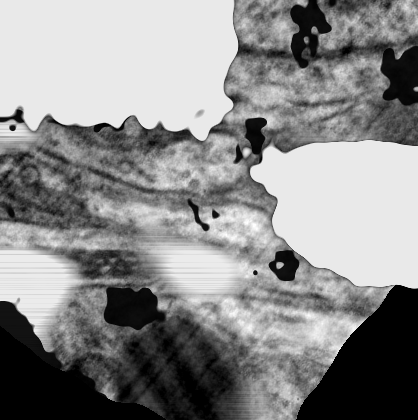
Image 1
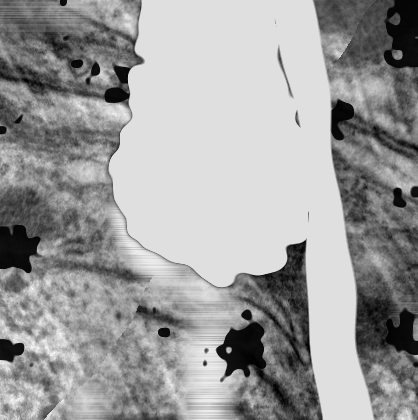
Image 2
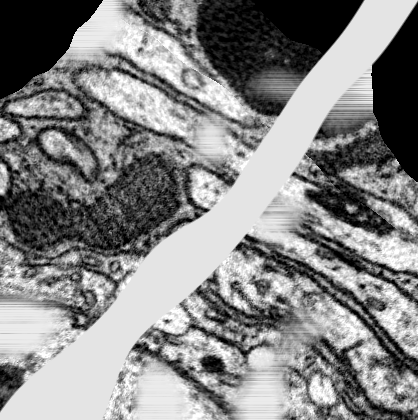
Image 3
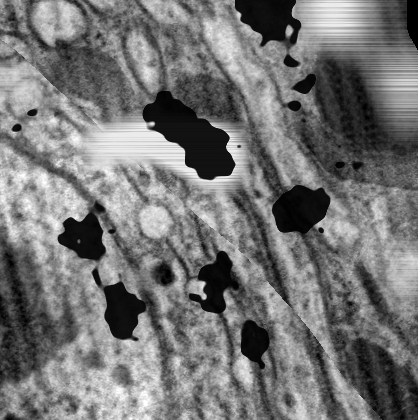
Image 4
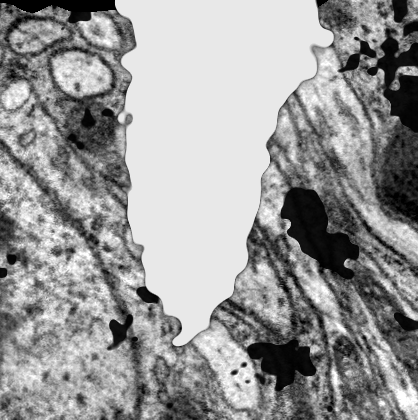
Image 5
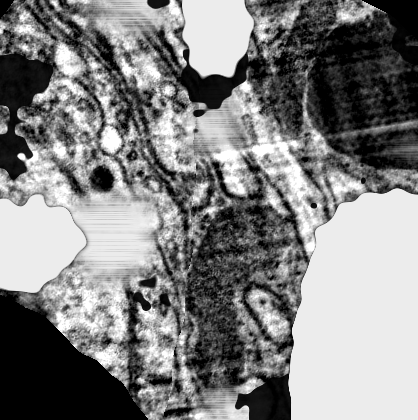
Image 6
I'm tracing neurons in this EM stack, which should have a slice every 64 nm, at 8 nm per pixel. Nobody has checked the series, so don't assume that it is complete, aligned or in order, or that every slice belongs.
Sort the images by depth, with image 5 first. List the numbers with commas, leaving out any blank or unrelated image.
5, 1, 2, 3, 6, 4

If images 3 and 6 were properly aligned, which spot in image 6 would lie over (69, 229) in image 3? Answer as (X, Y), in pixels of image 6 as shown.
(209, 331)

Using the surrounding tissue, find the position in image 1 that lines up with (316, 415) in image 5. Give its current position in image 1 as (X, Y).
(36, 148)

